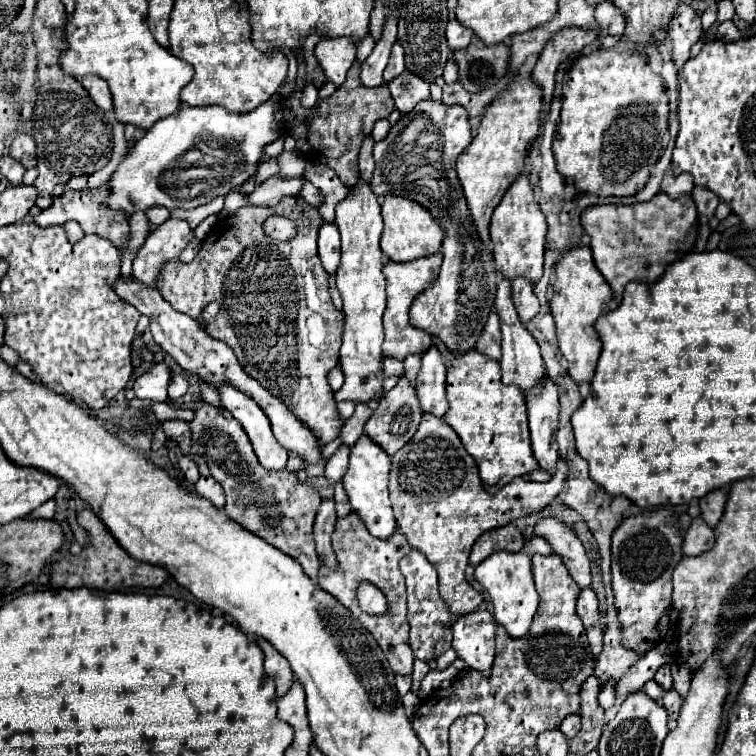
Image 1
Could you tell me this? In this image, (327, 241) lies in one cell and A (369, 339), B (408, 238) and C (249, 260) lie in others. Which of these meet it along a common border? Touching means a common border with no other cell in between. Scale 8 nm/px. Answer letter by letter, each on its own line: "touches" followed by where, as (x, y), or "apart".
A: touches (340, 247)
B: apart
C: touches (317, 251)

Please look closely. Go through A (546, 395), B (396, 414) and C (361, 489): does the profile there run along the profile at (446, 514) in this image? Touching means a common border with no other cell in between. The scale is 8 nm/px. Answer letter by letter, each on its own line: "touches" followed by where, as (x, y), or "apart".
A: touches (556, 467)
B: touches (412, 437)
C: touches (389, 496)

